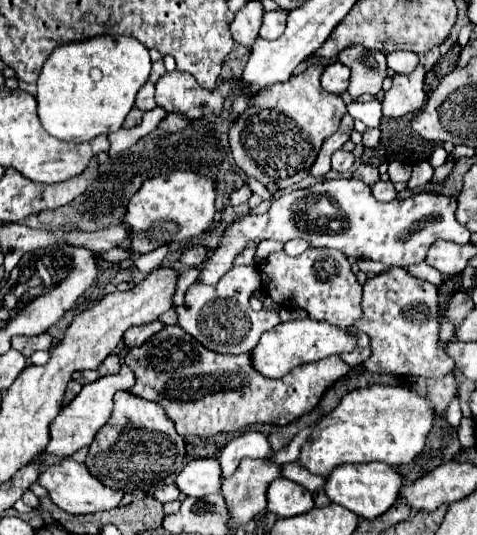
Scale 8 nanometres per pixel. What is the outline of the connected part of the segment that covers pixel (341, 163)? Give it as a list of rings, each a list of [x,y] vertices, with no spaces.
[[[338,150],[338,152],[332,154],[332,168],[334,168],[334,170],[338,170],[338,172],[346,172],[352,164],[354,164],[354,156],[352,156],[352,152]]]

